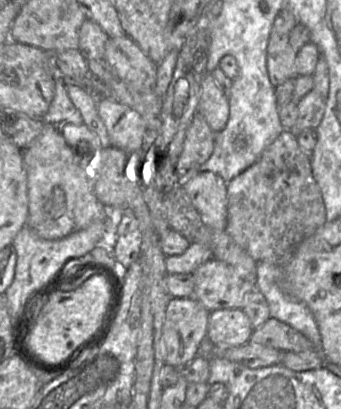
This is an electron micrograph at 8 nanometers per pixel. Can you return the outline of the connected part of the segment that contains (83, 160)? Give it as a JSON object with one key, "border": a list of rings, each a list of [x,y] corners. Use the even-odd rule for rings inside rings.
{"border":[[[44,125],[41,133],[22,151],[27,174],[28,226],[40,237],[60,239],[93,222],[111,222],[112,212],[94,193],[94,173],[101,145],[86,125]]]}

